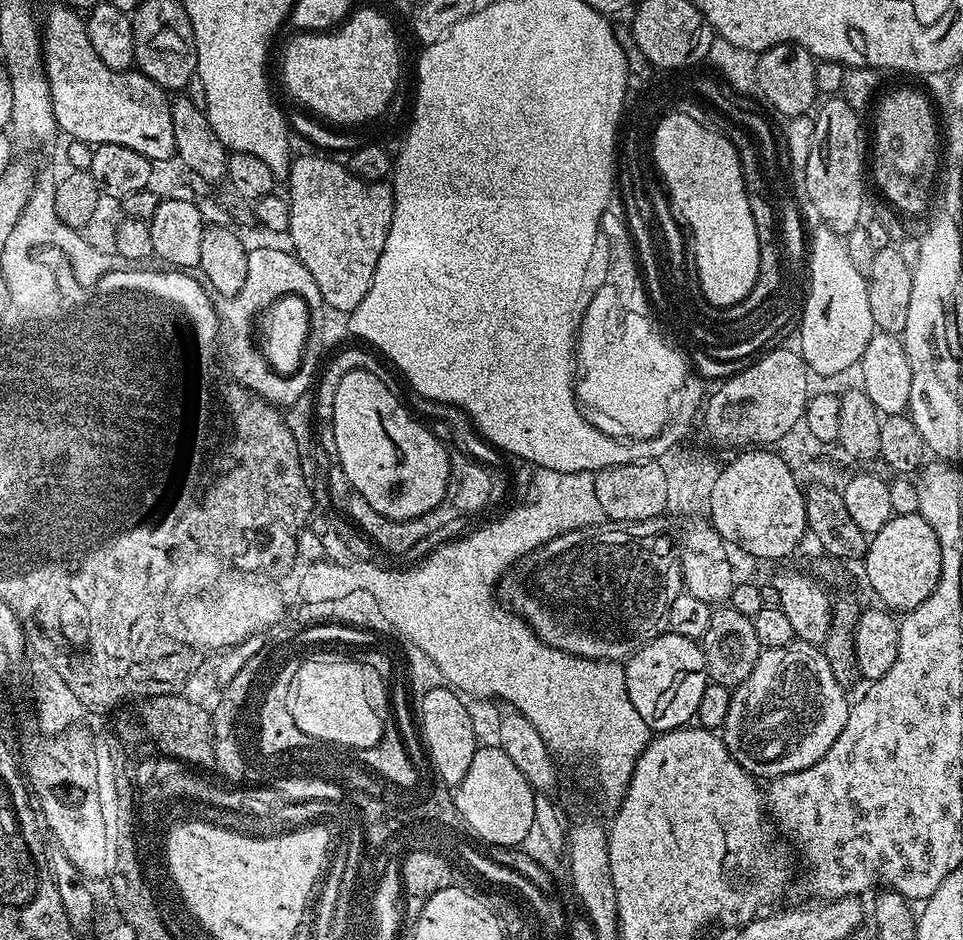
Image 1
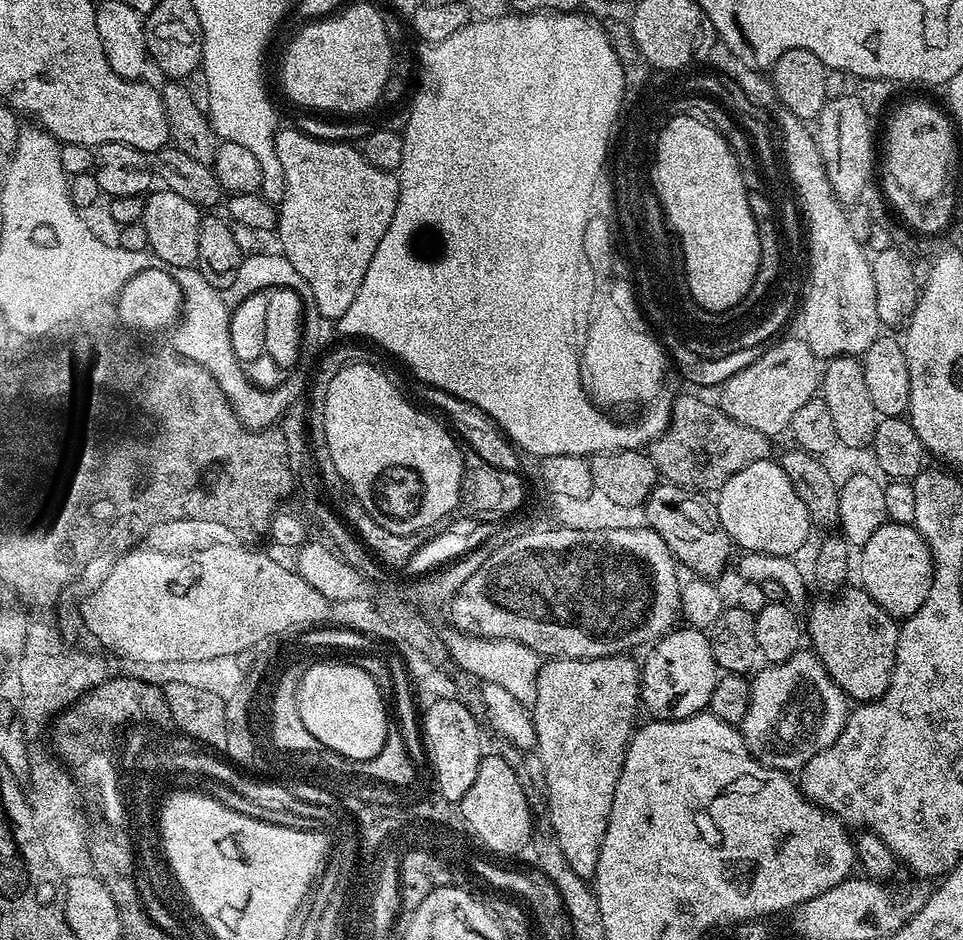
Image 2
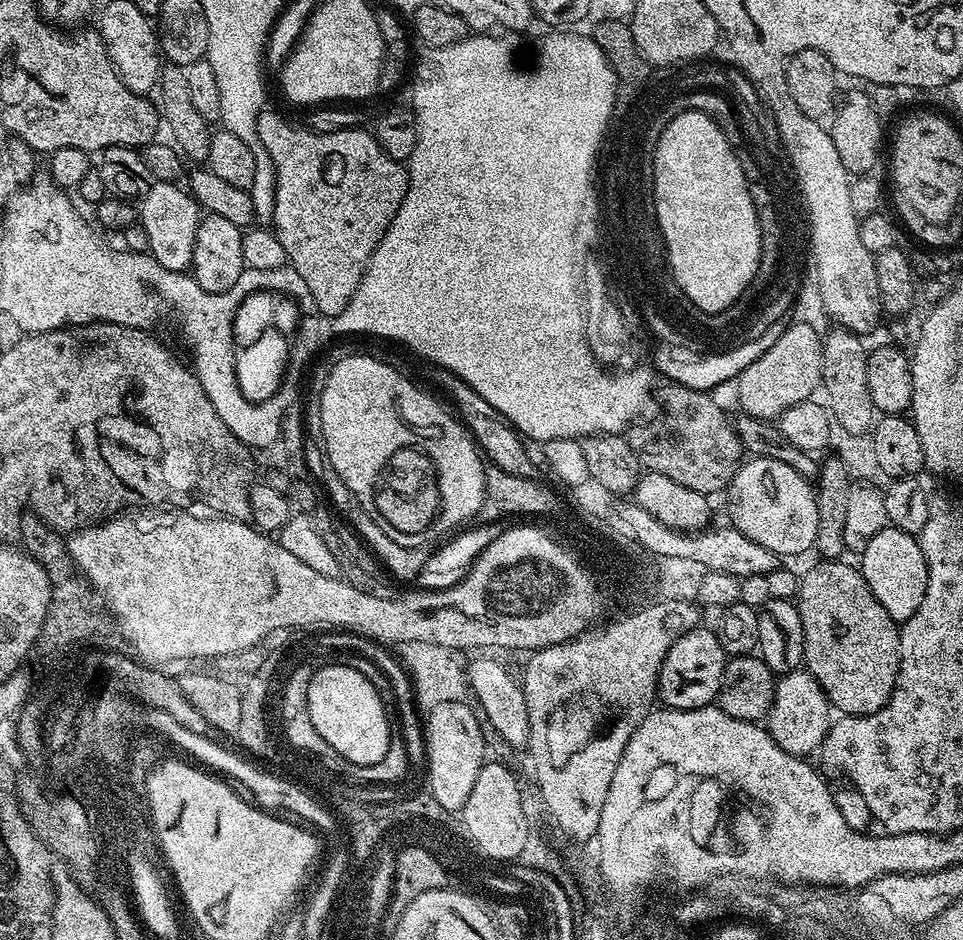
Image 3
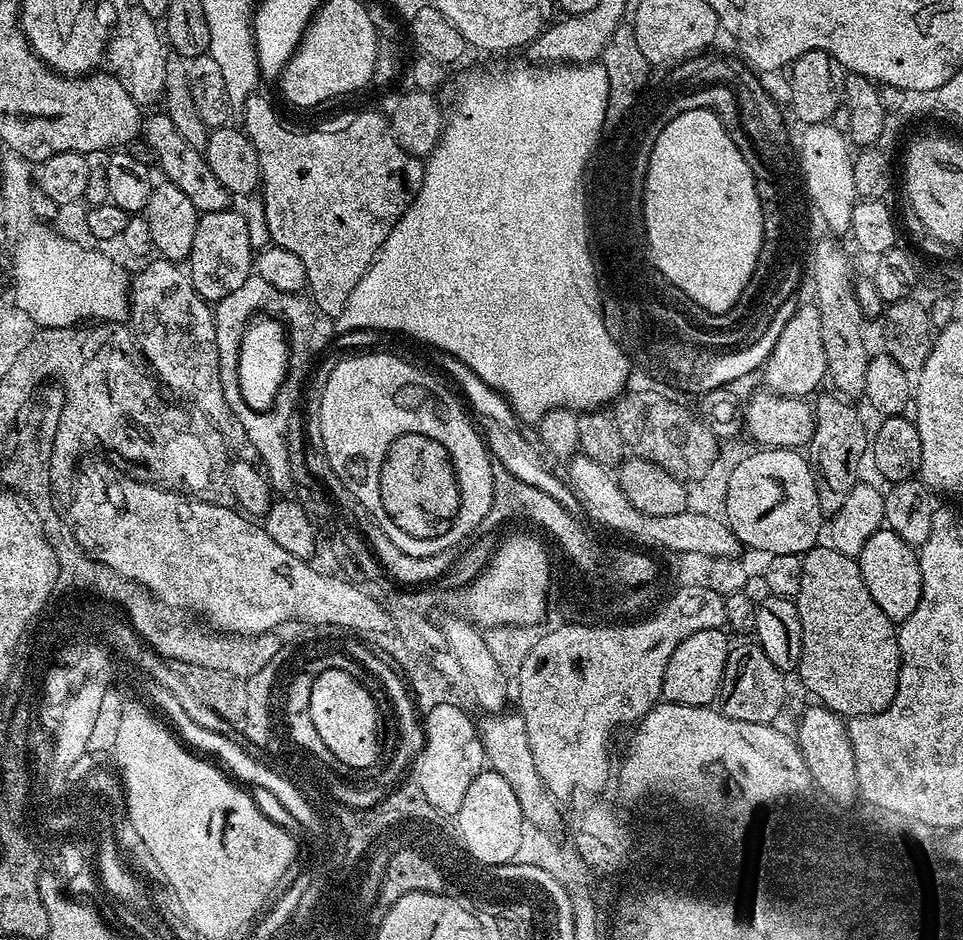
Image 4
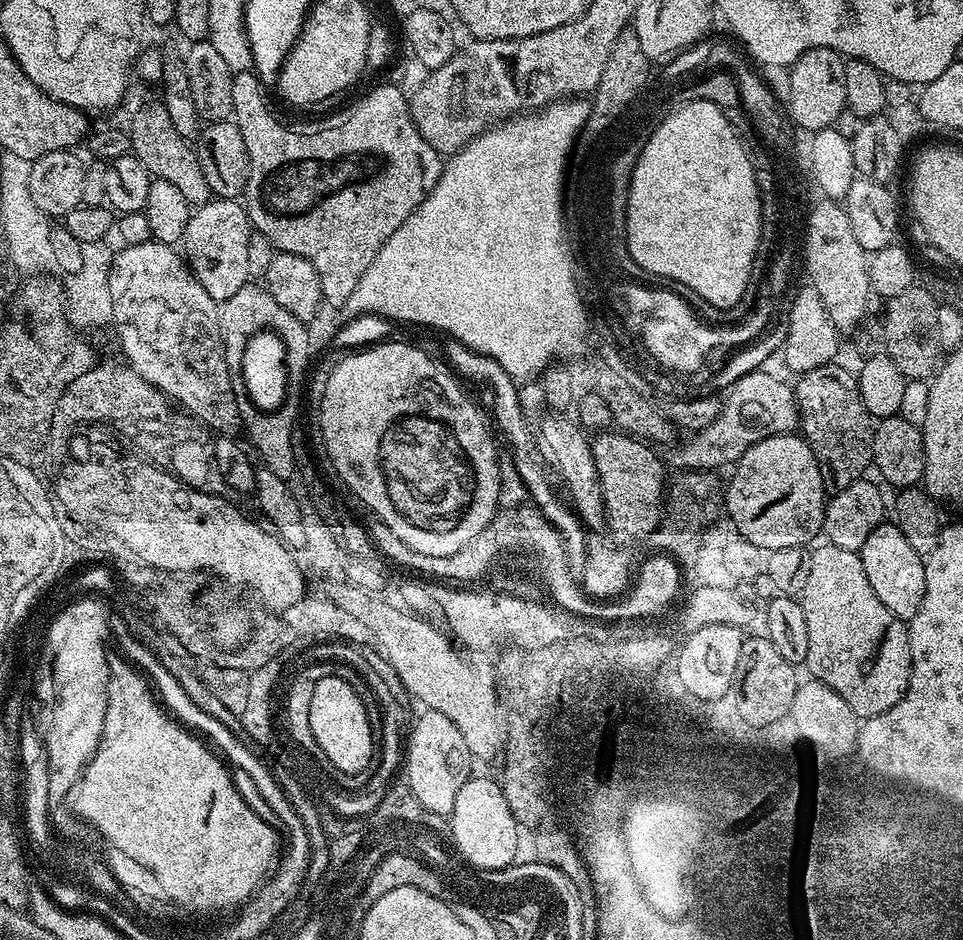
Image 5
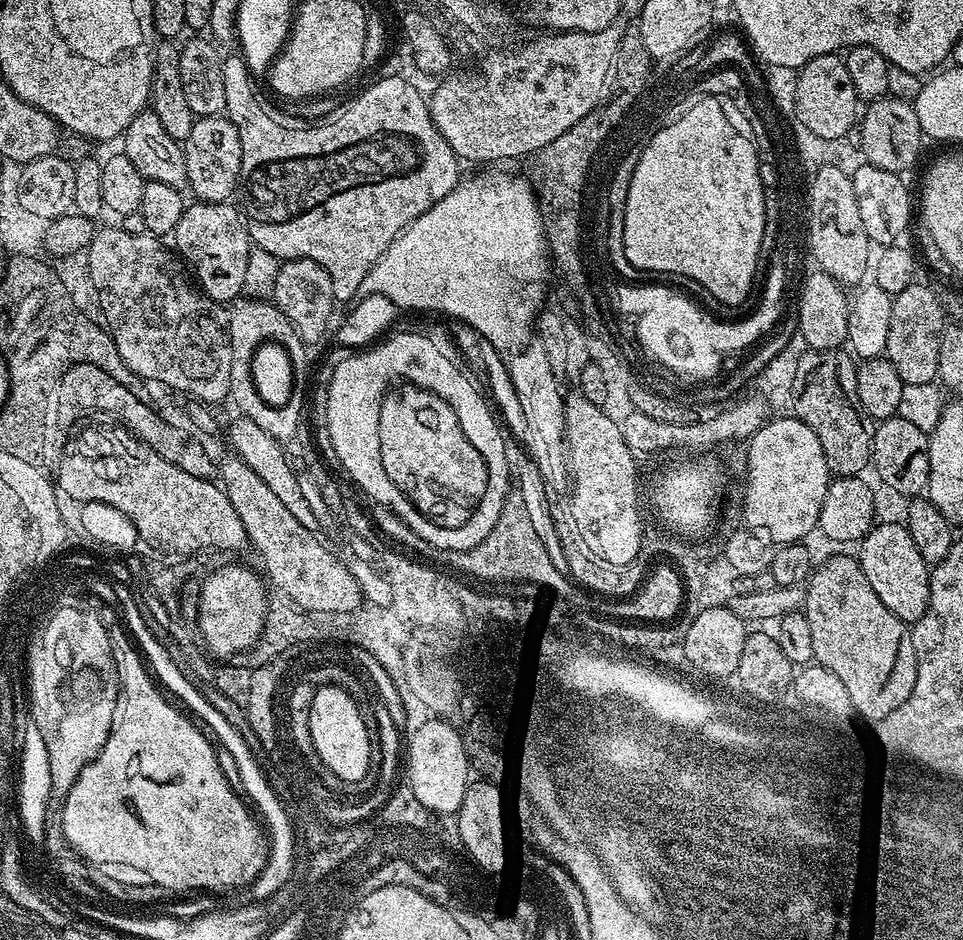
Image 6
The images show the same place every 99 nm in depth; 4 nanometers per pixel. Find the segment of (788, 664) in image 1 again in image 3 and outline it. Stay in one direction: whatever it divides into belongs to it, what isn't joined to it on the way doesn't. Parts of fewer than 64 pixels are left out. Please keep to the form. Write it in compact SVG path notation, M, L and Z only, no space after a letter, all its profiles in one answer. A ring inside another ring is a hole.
M806 670L783 673L777 681L775 698L766 717L766 727L776 744L801 758L815 753L832 725L832 708L818 682Z

